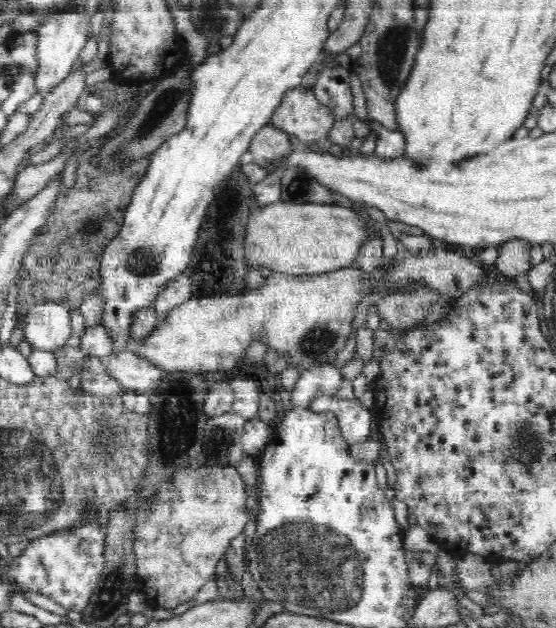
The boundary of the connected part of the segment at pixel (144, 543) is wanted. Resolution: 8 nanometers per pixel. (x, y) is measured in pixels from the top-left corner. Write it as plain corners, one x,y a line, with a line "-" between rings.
234,466
207,467
207,470
179,470
171,482
159,484
157,498
149,502
149,516
141,508
137,514
137,524
133,528
135,546
133,553
137,557
137,574
143,582
139,590
143,592
149,608
174,609
180,603
187,602
201,590
211,576
215,566
229,548
230,542
243,533
247,526
250,511
247,508
246,482

